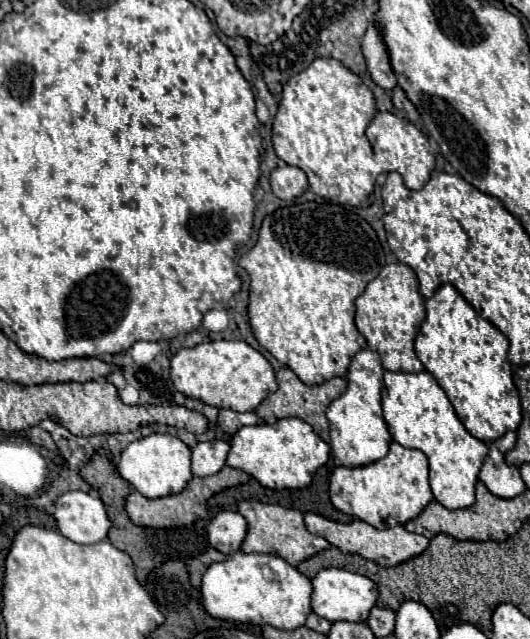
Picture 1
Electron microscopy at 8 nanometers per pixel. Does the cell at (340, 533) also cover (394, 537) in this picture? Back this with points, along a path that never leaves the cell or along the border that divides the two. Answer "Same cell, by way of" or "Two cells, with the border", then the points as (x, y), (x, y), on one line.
Same cell, by way of (354, 535)

